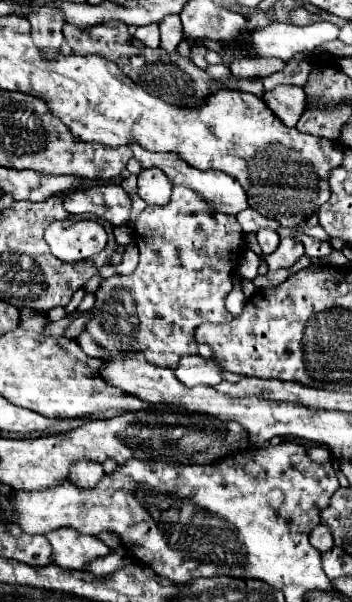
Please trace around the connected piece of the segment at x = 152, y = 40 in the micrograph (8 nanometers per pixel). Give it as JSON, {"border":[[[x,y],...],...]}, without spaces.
{"border":[[[148,24],[148,26],[134,28],[134,38],[142,40],[150,48],[158,48],[160,46],[160,30],[158,30],[158,24]]]}

